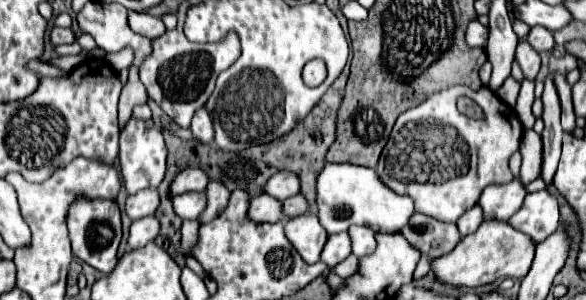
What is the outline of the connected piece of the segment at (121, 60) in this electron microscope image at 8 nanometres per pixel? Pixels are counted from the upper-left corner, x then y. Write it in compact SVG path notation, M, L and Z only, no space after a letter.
M124 48L122 52L106 54L106 62L108 62L108 64L112 66L112 70L116 70L116 72L128 70L128 66L132 64L132 50L130 50L130 48Z

